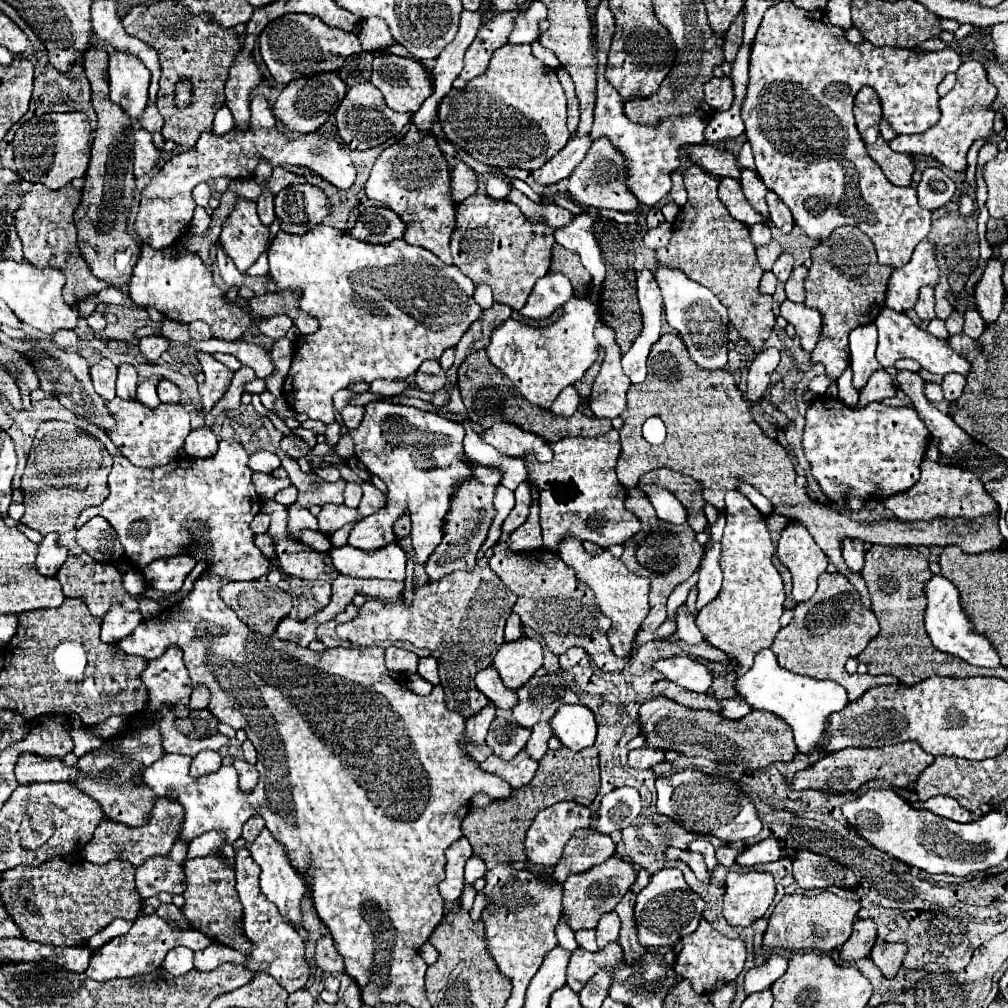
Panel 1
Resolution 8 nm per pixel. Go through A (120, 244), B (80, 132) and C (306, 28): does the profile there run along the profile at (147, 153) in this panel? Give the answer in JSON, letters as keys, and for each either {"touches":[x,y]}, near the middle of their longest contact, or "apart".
{"A":{"touches":[132,150]},"B":"apart","C":"apart"}

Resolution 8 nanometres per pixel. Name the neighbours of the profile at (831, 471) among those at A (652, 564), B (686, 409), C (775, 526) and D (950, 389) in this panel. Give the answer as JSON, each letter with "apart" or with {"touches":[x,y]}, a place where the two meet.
{"A":"apart","B":{"touches":[836,510]},"C":"apart","D":"apart"}

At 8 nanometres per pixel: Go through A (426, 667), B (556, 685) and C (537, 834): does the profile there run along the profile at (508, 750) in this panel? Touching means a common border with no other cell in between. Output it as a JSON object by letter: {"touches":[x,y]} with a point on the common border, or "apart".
{"A":"apart","B":{"touches":[520,725]},"C":"apart"}

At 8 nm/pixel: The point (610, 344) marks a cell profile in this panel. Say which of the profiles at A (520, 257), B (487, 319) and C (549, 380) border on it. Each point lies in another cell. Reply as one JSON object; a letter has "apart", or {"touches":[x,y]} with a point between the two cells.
{"A":"apart","B":"apart","C":{"touches":[593,333]}}

